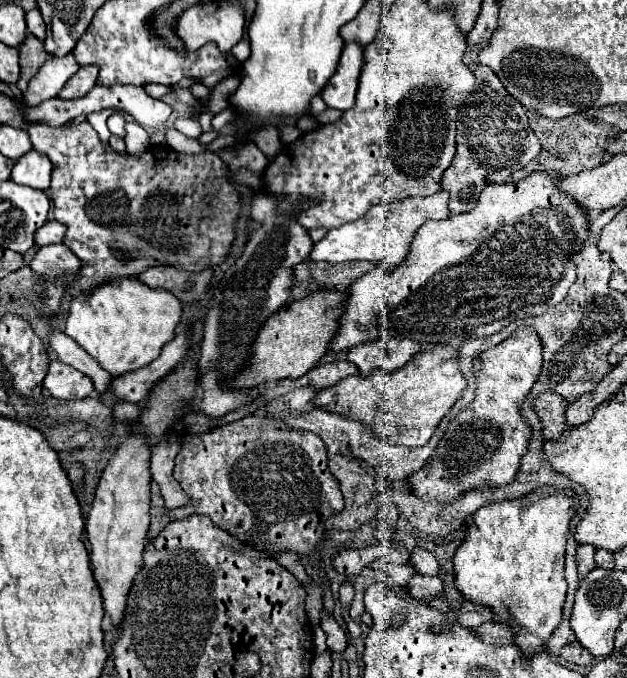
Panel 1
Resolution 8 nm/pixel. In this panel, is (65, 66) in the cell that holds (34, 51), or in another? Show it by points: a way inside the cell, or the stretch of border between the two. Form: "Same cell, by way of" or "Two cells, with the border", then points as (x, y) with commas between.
Two cells, with the border (23, 93), (27, 91), (29, 80), (37, 74), (45, 60), (50, 57)

